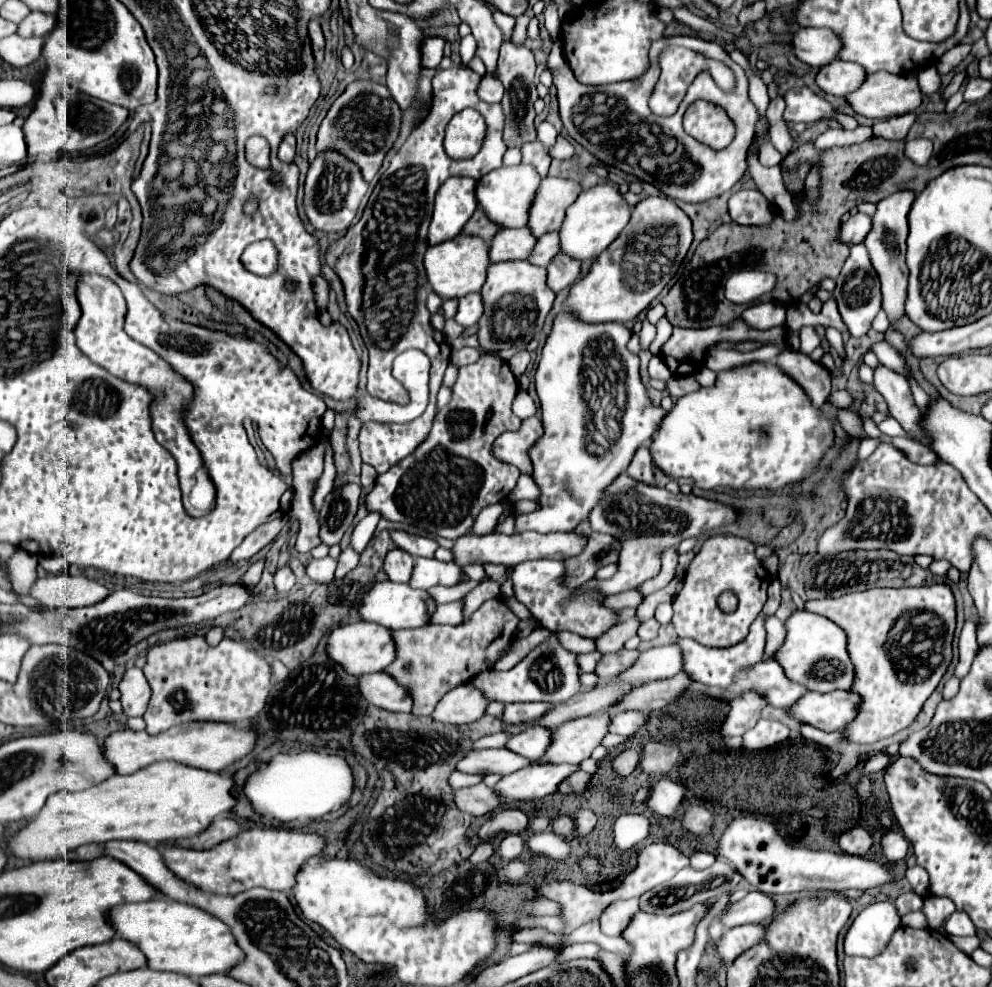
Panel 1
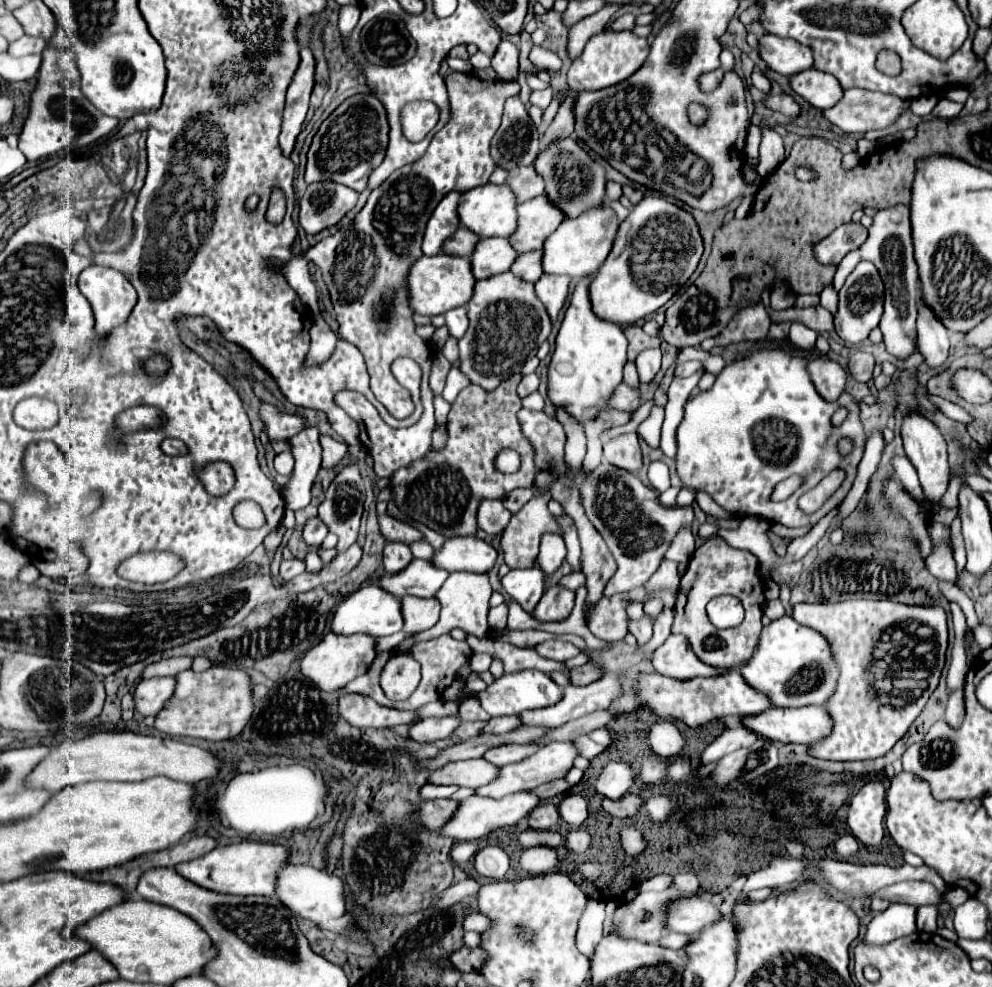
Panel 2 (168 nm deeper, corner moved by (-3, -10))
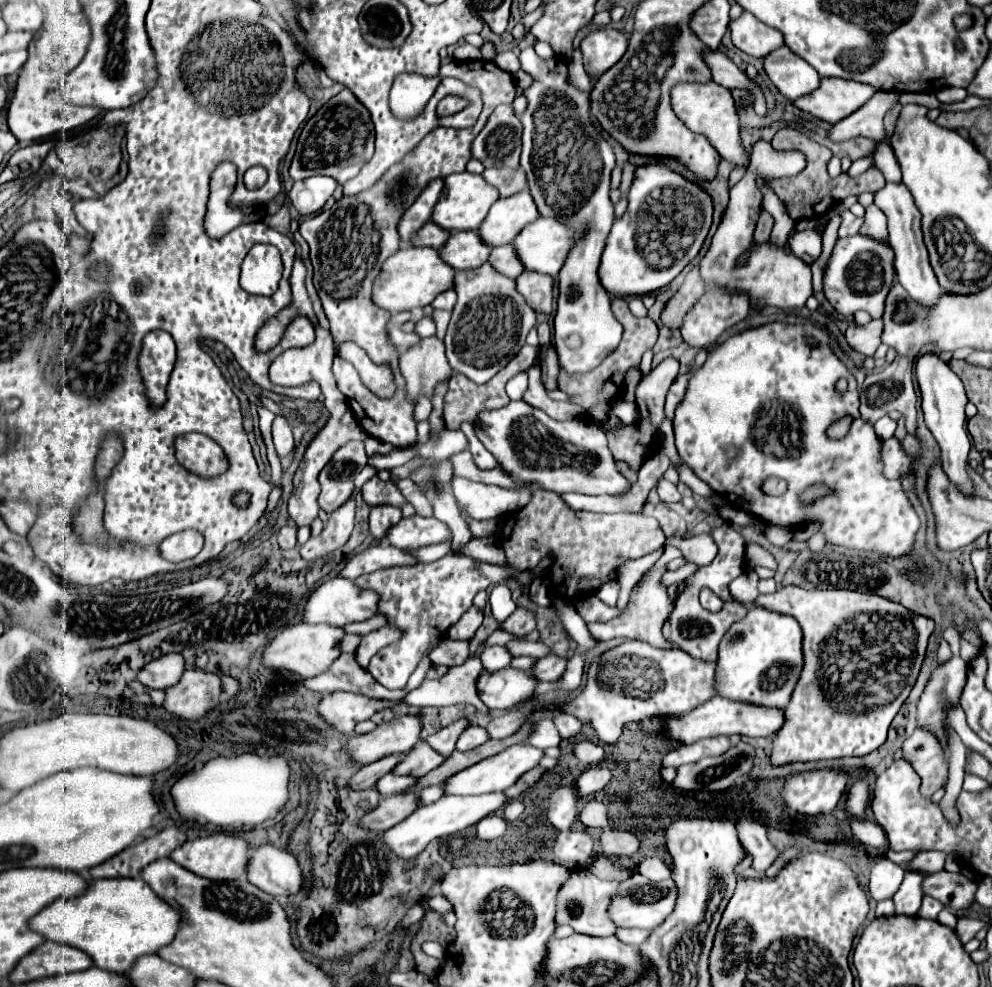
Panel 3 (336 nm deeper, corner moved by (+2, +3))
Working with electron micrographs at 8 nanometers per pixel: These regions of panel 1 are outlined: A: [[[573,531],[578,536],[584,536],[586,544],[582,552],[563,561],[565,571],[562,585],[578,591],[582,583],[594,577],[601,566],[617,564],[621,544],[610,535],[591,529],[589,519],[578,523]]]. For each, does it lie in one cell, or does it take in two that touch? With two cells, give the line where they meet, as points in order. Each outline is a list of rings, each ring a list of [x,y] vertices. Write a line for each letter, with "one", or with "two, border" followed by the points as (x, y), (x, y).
A: one

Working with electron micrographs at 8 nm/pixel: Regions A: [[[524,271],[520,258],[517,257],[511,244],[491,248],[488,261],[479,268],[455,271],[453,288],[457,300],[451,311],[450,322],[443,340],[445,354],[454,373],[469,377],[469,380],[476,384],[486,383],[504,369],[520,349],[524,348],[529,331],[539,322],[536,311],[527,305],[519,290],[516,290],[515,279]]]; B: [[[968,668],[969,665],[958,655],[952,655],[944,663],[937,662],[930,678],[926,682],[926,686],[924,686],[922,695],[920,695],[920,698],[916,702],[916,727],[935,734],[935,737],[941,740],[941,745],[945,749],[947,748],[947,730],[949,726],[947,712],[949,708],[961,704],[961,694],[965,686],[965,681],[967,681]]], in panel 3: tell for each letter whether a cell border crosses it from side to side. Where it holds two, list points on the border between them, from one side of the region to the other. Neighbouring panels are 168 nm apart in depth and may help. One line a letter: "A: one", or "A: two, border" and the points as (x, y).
A: two, border (487, 261), (497, 272), (514, 280)
B: one

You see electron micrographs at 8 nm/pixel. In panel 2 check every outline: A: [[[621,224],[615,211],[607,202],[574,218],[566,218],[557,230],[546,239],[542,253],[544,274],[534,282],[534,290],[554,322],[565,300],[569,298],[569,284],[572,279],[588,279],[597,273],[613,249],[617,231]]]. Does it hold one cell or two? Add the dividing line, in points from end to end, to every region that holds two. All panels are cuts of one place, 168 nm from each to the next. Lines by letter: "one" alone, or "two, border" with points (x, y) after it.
A: two, border (544, 273), (566, 274), (571, 279)

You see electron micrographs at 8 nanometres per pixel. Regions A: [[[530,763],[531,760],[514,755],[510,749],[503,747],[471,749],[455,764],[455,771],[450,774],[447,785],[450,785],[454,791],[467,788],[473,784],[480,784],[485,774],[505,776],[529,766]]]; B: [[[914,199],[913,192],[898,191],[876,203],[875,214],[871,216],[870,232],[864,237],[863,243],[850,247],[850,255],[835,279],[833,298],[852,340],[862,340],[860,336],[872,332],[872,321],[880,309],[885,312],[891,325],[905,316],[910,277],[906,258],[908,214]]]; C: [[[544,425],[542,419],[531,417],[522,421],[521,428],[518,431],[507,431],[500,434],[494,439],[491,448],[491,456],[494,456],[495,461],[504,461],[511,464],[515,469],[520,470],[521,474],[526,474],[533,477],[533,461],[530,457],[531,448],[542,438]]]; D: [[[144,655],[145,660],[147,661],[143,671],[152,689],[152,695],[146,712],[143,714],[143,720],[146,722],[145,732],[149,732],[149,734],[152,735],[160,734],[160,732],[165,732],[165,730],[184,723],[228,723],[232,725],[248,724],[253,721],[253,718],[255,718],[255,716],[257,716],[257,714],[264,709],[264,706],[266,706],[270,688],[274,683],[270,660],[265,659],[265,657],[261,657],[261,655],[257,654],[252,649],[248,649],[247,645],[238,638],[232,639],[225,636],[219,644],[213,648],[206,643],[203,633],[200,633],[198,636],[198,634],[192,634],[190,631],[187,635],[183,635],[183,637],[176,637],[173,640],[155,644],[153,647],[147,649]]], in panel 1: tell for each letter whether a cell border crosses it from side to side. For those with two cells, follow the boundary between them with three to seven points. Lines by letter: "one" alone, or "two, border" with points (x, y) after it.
A: two, border (455, 771), (459, 770), (482, 775)
B: two, border (863, 242), (867, 249), (871, 266), (880, 282), (881, 308)
C: one
D: one

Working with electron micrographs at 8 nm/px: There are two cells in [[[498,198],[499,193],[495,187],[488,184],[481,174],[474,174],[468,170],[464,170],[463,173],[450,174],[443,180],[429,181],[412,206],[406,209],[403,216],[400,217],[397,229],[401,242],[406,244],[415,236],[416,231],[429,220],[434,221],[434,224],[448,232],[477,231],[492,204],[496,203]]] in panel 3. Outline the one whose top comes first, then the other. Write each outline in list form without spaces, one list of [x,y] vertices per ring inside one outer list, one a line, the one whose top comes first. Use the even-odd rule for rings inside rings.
[[[464,170],[463,173],[450,174],[443,181],[444,188],[432,211],[431,220],[448,232],[477,231],[492,204],[498,201],[499,193],[496,188],[488,184],[481,174],[474,174],[468,170]]]
[[[442,179],[429,181],[423,192],[420,192],[420,196],[416,197],[412,206],[404,211],[397,226],[402,244],[406,244],[408,240],[411,240],[415,236],[416,231],[426,221],[431,220],[432,211],[439,200],[440,192],[443,188],[444,181]]]

